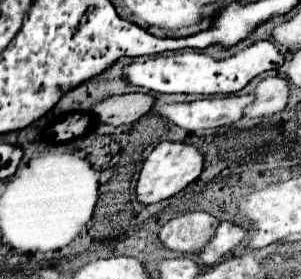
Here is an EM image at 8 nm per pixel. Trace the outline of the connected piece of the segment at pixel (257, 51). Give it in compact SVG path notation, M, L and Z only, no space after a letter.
M258 41L238 55L226 61L214 61L206 53L196 51L180 51L174 55L158 55L146 61L134 61L124 69L126 79L140 87L152 87L154 93L200 93L200 95L230 95L244 89L254 77L280 69L284 65L284 55L270 41Z

